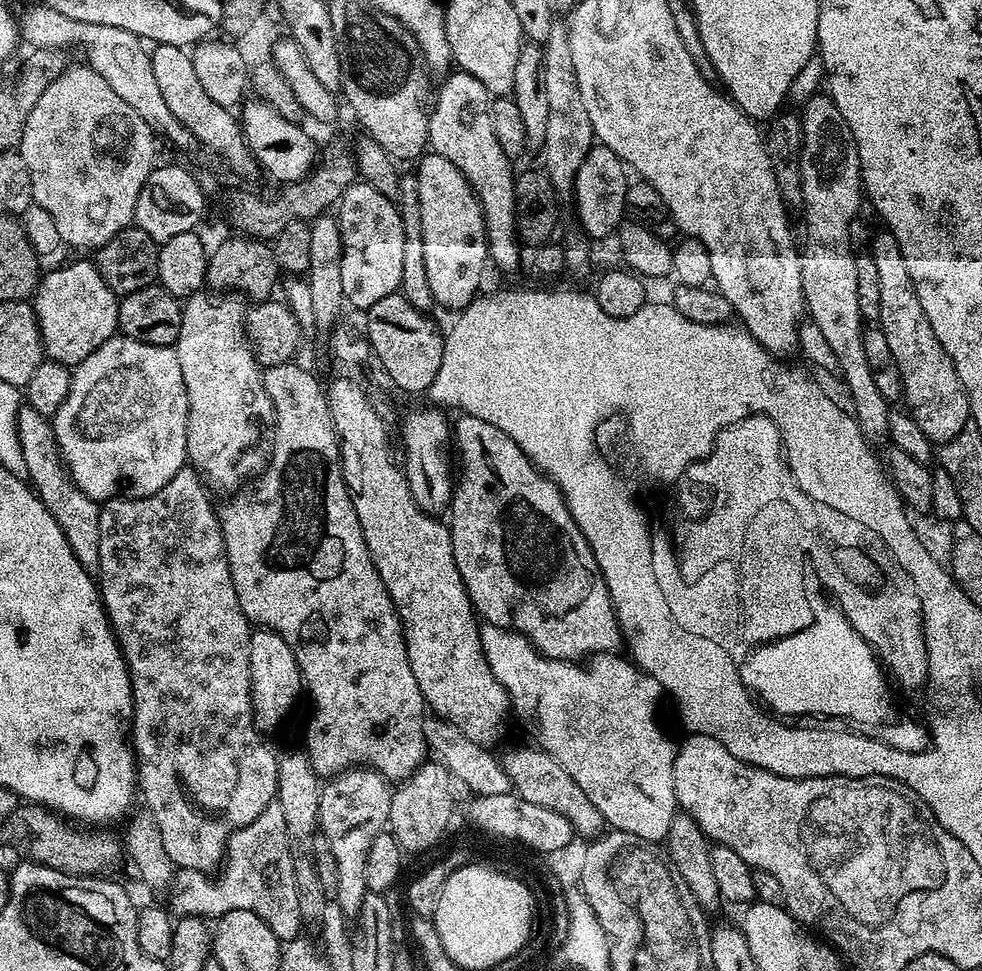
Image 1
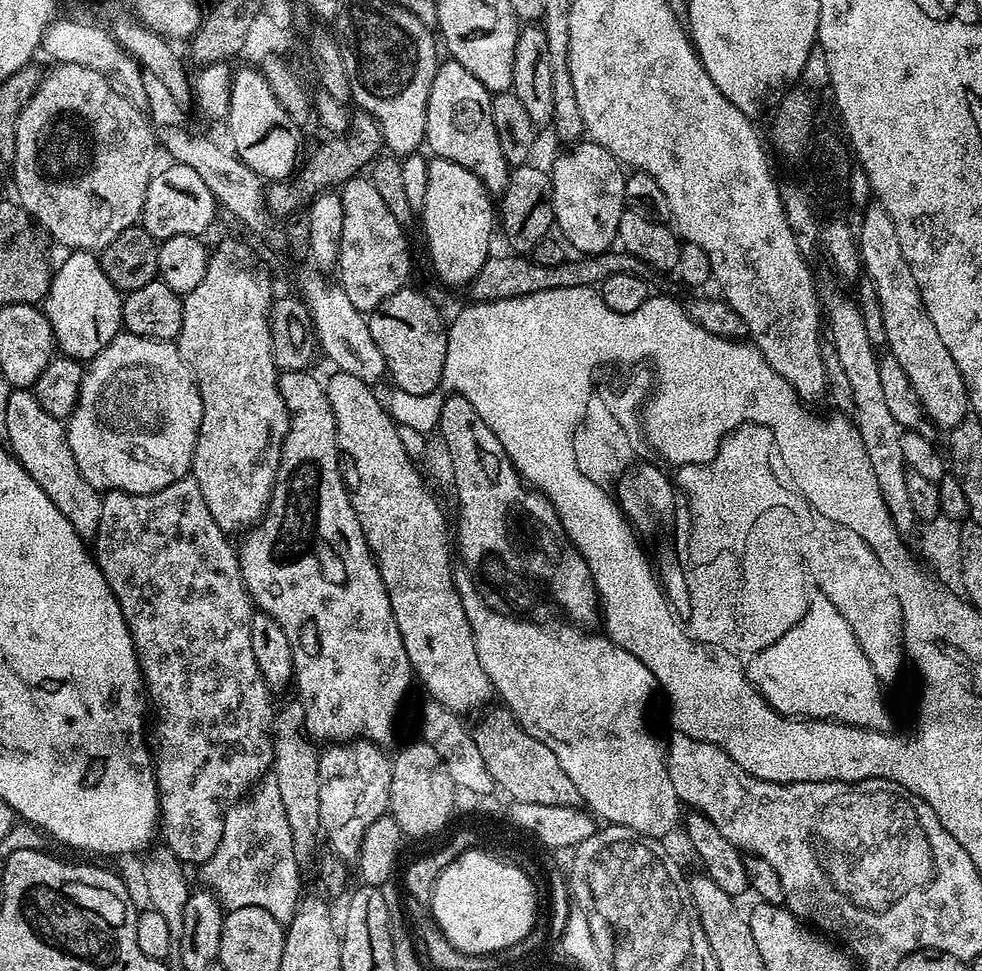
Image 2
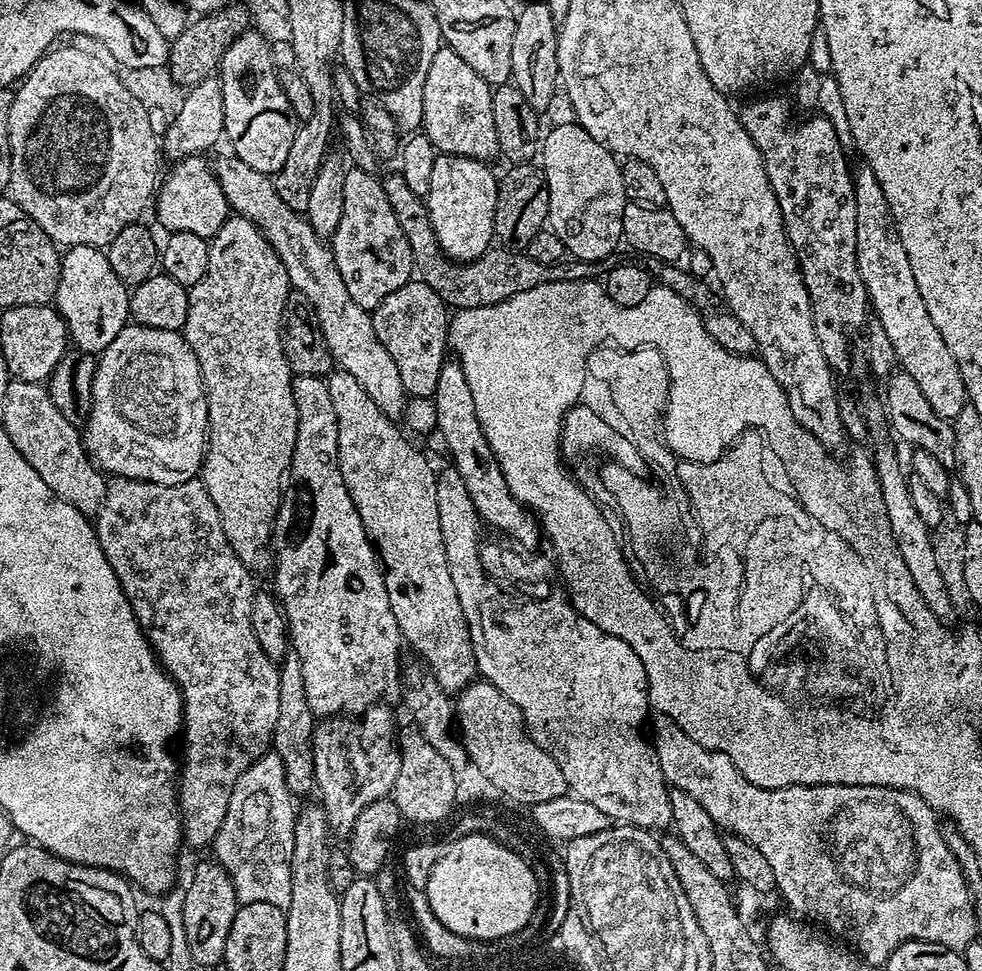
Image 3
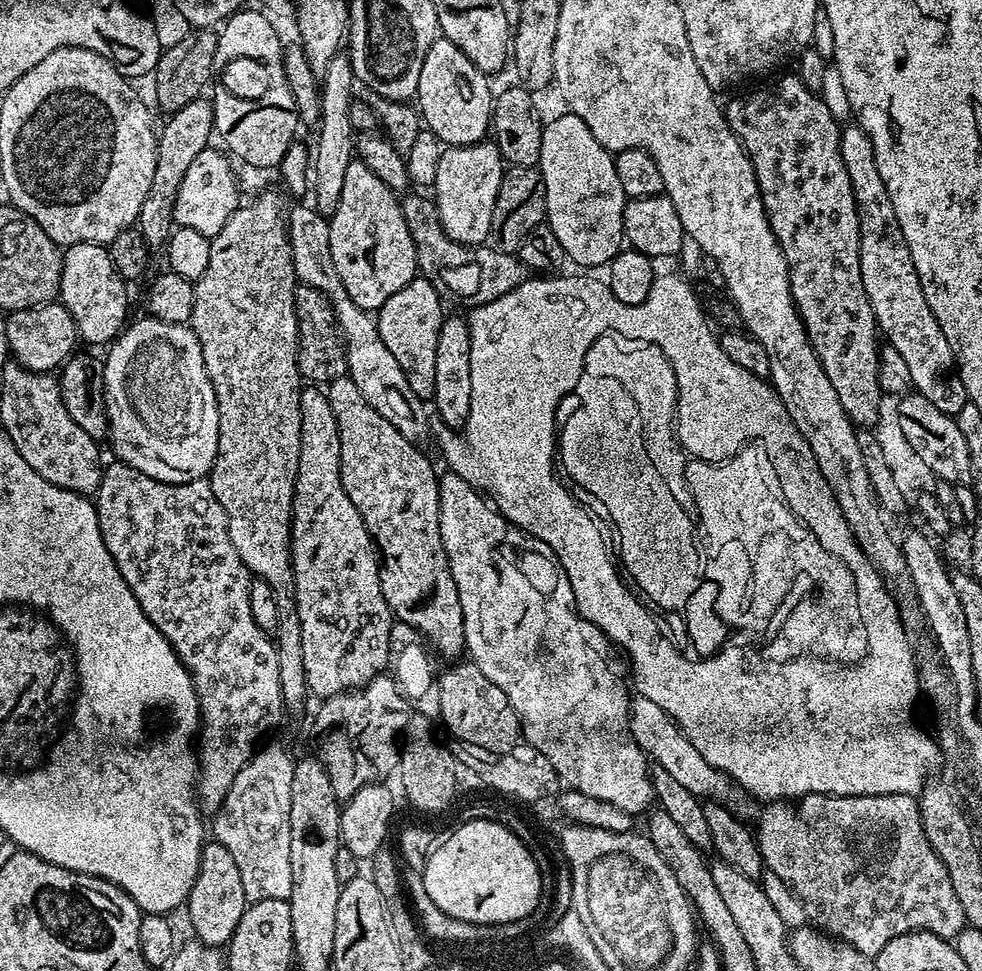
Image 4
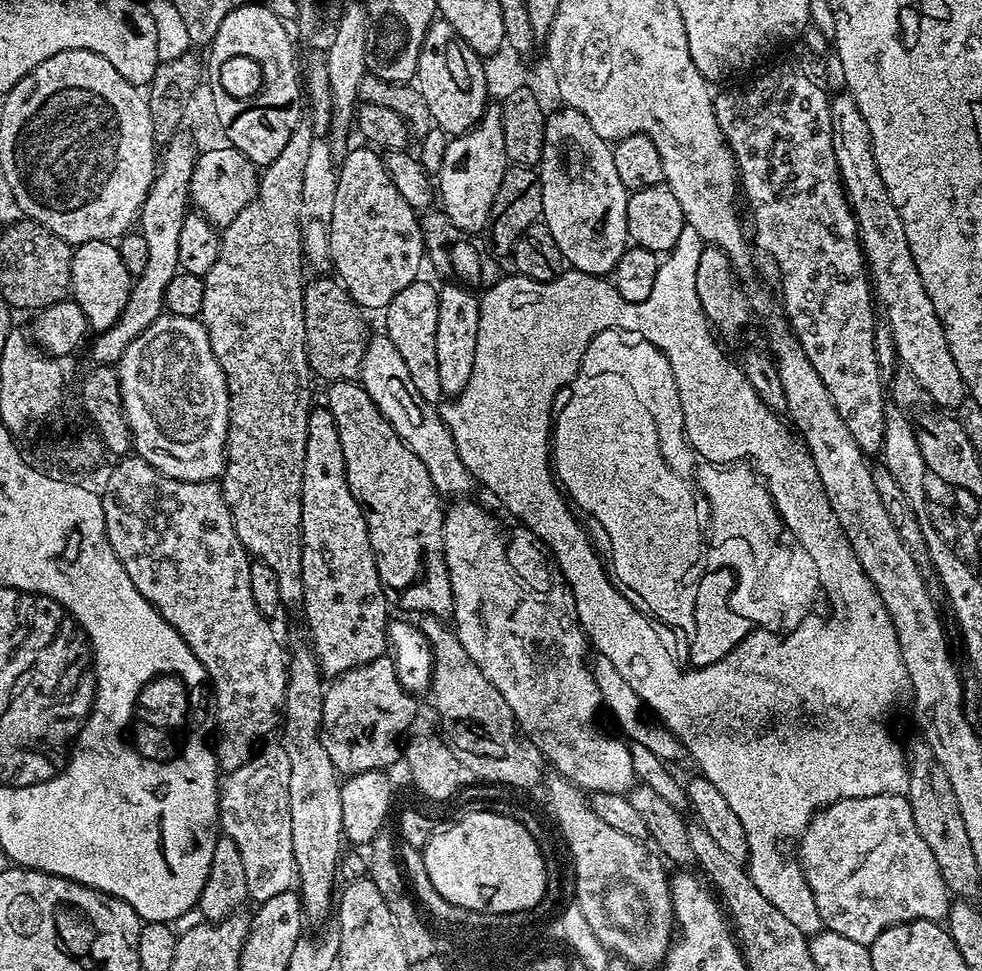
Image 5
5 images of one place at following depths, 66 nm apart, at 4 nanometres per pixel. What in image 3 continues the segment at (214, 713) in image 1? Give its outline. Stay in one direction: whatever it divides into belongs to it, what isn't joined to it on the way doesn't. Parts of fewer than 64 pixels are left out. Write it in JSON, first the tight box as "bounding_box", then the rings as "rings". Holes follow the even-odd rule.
{"bounding_box":[94,476,280,848],"rings":[[[112,476],[108,480],[108,489],[106,490],[106,498],[102,502],[100,511],[94,517],[94,527],[96,529],[96,537],[102,546],[102,554],[106,554],[106,562],[110,562],[110,570],[114,570],[114,574],[118,578],[118,582],[122,586],[122,590],[126,594],[126,598],[130,602],[130,606],[134,610],[134,618],[138,618],[138,626],[144,631],[144,637],[148,640],[148,644],[152,647],[153,652],[156,654],[156,659],[160,661],[165,672],[172,677],[184,699],[184,726],[182,729],[182,741],[184,740],[184,760],[182,756],[182,763],[178,768],[178,799],[180,801],[180,827],[182,829],[182,840],[185,845],[188,844],[192,848],[204,848],[213,843],[216,835],[220,832],[222,826],[222,818],[226,818],[226,810],[230,806],[230,794],[234,790],[234,786],[238,782],[238,778],[242,778],[242,774],[246,774],[246,770],[250,770],[252,764],[258,762],[258,758],[262,758],[272,747],[272,735],[274,734],[274,725],[278,722],[278,678],[280,677],[280,670],[277,661],[268,657],[266,650],[262,650],[262,646],[258,646],[258,638],[254,638],[254,626],[250,622],[250,614],[252,613],[252,599],[255,598],[258,588],[257,585],[252,585],[252,576],[250,573],[249,565],[244,564],[239,558],[238,554],[234,554],[234,550],[230,546],[230,542],[226,542],[226,530],[222,530],[222,518],[218,518],[218,506],[214,506],[214,502],[210,502],[210,494],[206,490],[203,480],[197,478],[194,480],[187,480],[181,484],[151,484],[149,480],[131,480],[125,476]]]}

